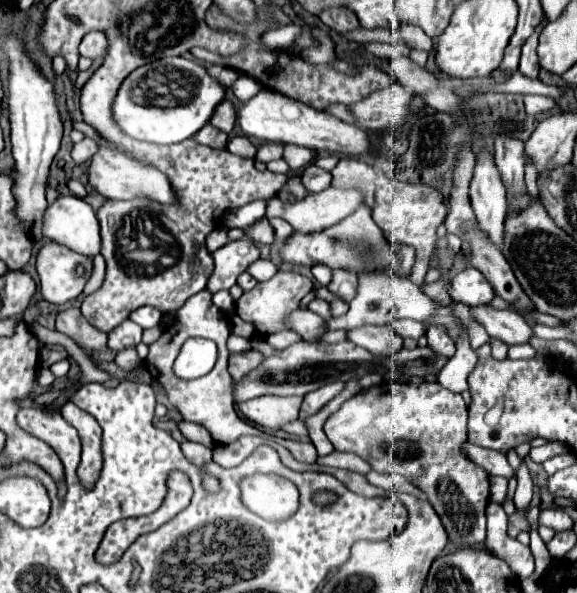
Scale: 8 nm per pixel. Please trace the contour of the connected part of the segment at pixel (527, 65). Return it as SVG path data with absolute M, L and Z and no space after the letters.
M546 16L542 18L542 22L534 28L534 34L526 40L526 44L522 46L522 56L520 56L520 66L518 70L530 78L536 78L538 76L538 70L540 70L540 64L538 64L538 56L536 56L536 46L538 46L538 36L540 32L544 30L544 26L548 24Z

